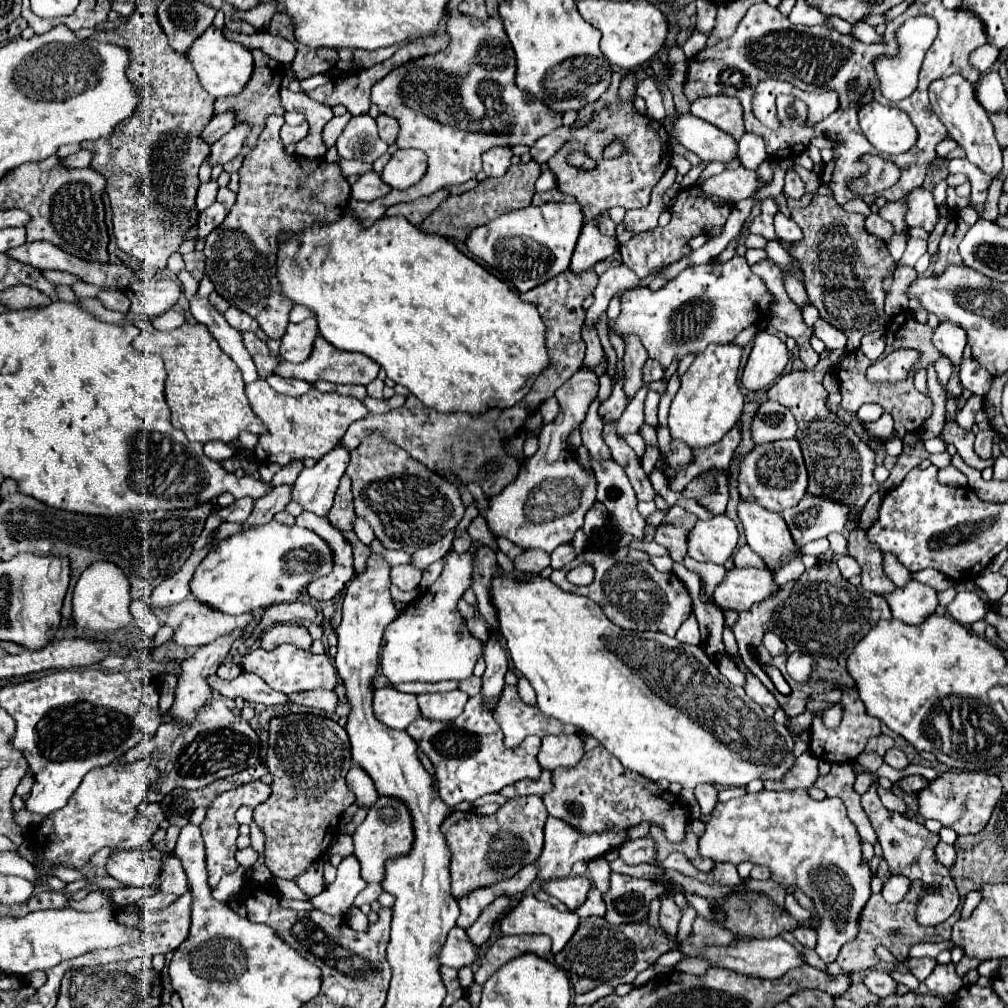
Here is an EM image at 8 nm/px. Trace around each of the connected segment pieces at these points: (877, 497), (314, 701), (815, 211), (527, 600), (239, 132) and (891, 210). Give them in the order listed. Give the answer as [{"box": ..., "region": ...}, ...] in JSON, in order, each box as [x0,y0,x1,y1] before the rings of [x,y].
[{"box":[857,491,884,531],"region":[[[878,491],[870,497],[861,512],[860,519],[857,524],[857,529],[863,529],[867,531],[871,525],[873,525],[873,523],[878,518],[878,512],[884,496],[884,492]]]},{"box":[289,689,339,713],"region":[[[323,689],[293,693],[293,695],[289,695],[289,701],[297,703],[297,705],[307,705],[313,709],[323,709],[327,713],[335,713],[335,707],[339,703],[335,691],[323,691]]]},{"box":[791,195,897,351],"region":[[[813,195],[811,203],[801,211],[803,239],[793,245],[791,255],[801,263],[807,295],[819,309],[821,319],[847,335],[847,351],[857,351],[861,337],[877,331],[881,327],[879,319],[885,319],[883,277],[893,275],[897,265],[887,245],[865,233],[865,217],[843,211],[833,197]]]},{"box":[493,569,795,803],"region":[[[515,569],[513,575],[503,575],[499,579],[493,581],[493,605],[497,607],[497,617],[499,617],[499,629],[507,641],[507,649],[511,653],[513,665],[529,679],[529,683],[533,685],[535,693],[537,693],[537,707],[549,715],[555,717],[563,723],[571,723],[575,727],[579,727],[581,731],[585,731],[587,735],[595,737],[603,747],[607,747],[627,769],[651,779],[651,781],[659,781],[659,779],[667,779],[667,781],[677,781],[683,787],[683,799],[687,803],[693,803],[693,789],[699,783],[713,783],[713,785],[723,785],[723,787],[745,787],[749,781],[753,779],[773,779],[779,781],[795,763],[793,757],[793,743],[795,739],[791,737],[791,733],[777,723],[773,717],[765,715],[765,711],[751,699],[747,697],[747,693],[743,691],[743,687],[733,685],[727,677],[723,677],[715,665],[713,659],[709,659],[701,647],[693,647],[693,645],[685,645],[679,643],[677,639],[671,639],[663,633],[653,633],[653,631],[645,631],[645,633],[635,633],[635,631],[625,631],[619,629],[617,625],[613,625],[605,613],[599,609],[599,605],[595,605],[595,601],[587,599],[587,597],[579,597],[573,593],[565,593],[559,587],[551,585],[549,579],[543,579],[539,575],[531,575],[531,581],[521,583],[517,577],[525,575],[521,571]]]},{"box":[209,123,249,167],"region":[[[239,123],[227,135],[223,135],[217,143],[213,143],[211,153],[209,153],[211,167],[213,165],[225,165],[227,161],[231,161],[241,151],[247,135],[249,135],[249,127],[245,123]]]},{"box":[879,201,907,233],"region":[[[893,201],[893,203],[885,203],[881,209],[879,209],[881,217],[891,221],[893,227],[895,227],[895,233],[905,233],[907,231],[907,225],[903,221],[903,203],[901,201]]]}]

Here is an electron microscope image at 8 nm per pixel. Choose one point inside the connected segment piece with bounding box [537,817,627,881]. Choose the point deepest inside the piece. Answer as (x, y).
(564, 846)

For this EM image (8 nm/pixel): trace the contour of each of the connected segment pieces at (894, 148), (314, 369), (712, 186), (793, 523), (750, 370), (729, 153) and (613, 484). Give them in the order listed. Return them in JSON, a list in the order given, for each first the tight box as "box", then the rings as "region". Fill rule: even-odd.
[{"box":[859,101,917,155],"region":[[[871,101],[859,109],[859,123],[869,143],[885,155],[905,153],[917,141],[915,125],[907,113],[897,107],[883,107],[881,103]]]},{"box":[273,335,379,385],"region":[[[317,335],[315,345],[313,345],[313,353],[309,355],[307,361],[295,365],[295,363],[287,363],[287,361],[279,361],[277,369],[273,371],[279,377],[293,377],[293,379],[303,379],[303,381],[329,381],[329,383],[359,383],[359,385],[369,385],[375,377],[377,377],[379,365],[375,361],[371,361],[367,355],[363,353],[349,353],[349,351],[339,351],[335,349],[331,343],[327,343],[321,335]]]},{"box":[701,165,765,203],"region":[[[739,165],[737,169],[725,169],[719,175],[707,177],[701,183],[701,189],[715,197],[723,197],[727,203],[739,203],[739,201],[751,197],[763,185],[765,183],[759,179],[757,171],[751,171],[751,169],[745,169],[743,165]]]},{"box":[783,497,849,545],"region":[[[803,497],[799,505],[785,509],[783,519],[791,531],[795,545],[805,545],[819,537],[827,537],[833,531],[843,531],[849,519],[849,511],[841,503],[833,503],[825,497]]]},{"box":[741,333,789,391],"region":[[[757,333],[753,351],[743,369],[741,383],[749,391],[761,391],[781,377],[789,363],[789,351],[777,335]]]},{"box":[669,115,737,163],"region":[[[677,115],[673,127],[669,127],[671,139],[677,139],[685,149],[697,153],[703,161],[721,161],[729,163],[737,159],[737,141],[715,125],[695,117],[695,115]]]},{"box":[591,459,645,539],"region":[[[591,459],[591,467],[597,477],[597,501],[601,501],[607,511],[611,511],[617,519],[617,527],[635,539],[645,537],[645,519],[637,511],[637,497],[627,479],[625,469],[613,459],[595,461]]]}]

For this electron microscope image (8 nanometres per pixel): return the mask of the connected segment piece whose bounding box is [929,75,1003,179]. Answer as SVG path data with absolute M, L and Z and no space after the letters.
M951 75L945 79L933 81L929 85L929 99L931 99L933 111L937 113L941 123L947 127L949 137L953 137L965 149L969 163L983 169L983 173L987 173L991 179L997 179L1001 173L1001 167L1003 167L1001 147L995 141L993 125L987 117L987 113L975 99L975 87L969 81L965 81L961 75Z

